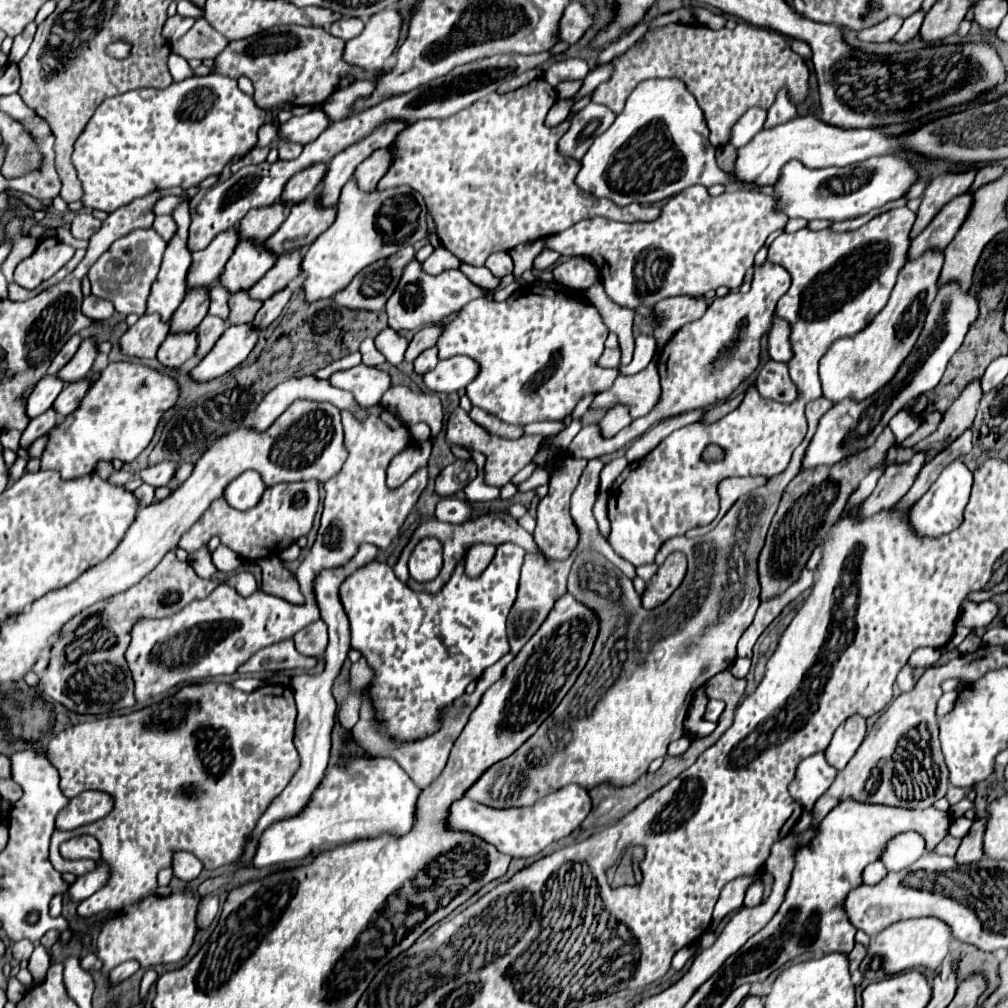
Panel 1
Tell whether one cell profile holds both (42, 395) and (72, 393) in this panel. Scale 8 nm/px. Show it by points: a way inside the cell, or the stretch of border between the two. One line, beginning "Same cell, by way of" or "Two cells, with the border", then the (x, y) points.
Two cells, with the border (53, 407), (53, 404), (55, 403), (57, 396), (59, 396), (59, 394), (63, 391), (63, 388), (65, 388), (66, 384)

